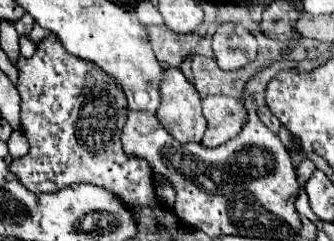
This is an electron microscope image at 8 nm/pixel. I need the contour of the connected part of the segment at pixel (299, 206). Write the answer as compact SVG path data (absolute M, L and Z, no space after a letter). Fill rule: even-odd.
M302 189L300 193L298 193L298 197L296 197L296 211L300 211L300 215L304 215L304 217L308 217L308 219L316 219L316 215L312 215L312 211L310 211L310 207L308 207L308 195L306 195L306 191Z

